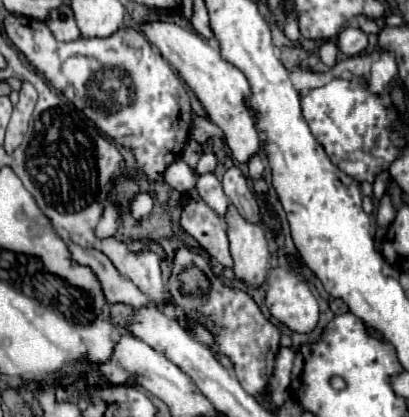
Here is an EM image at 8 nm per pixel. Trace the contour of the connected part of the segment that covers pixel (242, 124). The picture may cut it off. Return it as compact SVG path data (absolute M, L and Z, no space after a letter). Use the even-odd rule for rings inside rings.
M160 19L140 23L140 29L144 37L150 41L150 45L154 45L160 51L160 55L170 63L170 67L184 79L188 89L198 97L210 121L222 129L232 157L238 163L248 163L248 159L262 149L262 141L258 139L254 119L244 101L246 95L250 93L246 77L236 67L226 63L220 57L220 51L214 49L212 43L208 43L192 29L184 29L174 21L160 21Z

